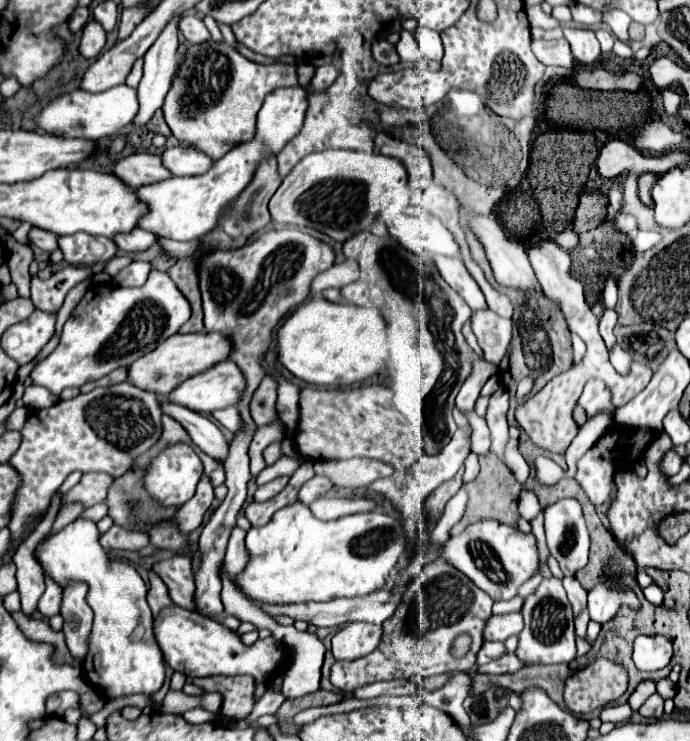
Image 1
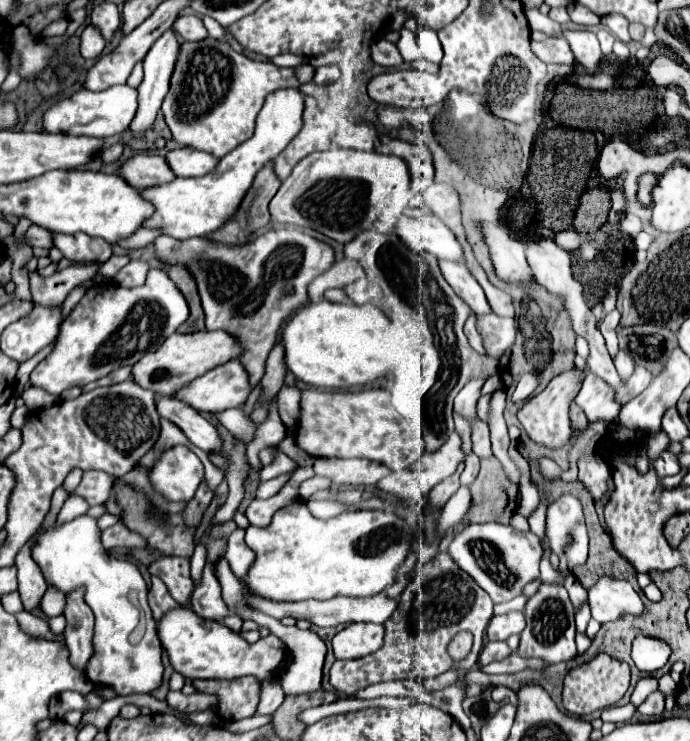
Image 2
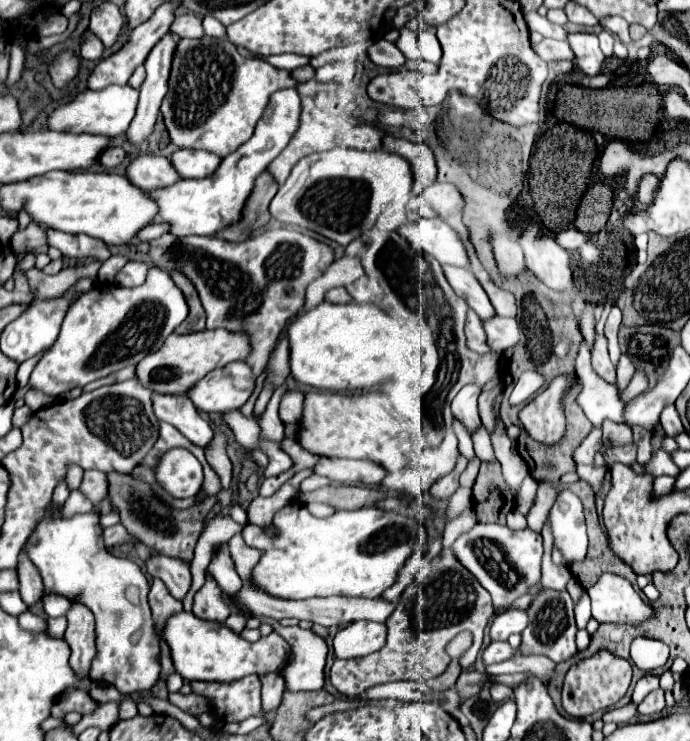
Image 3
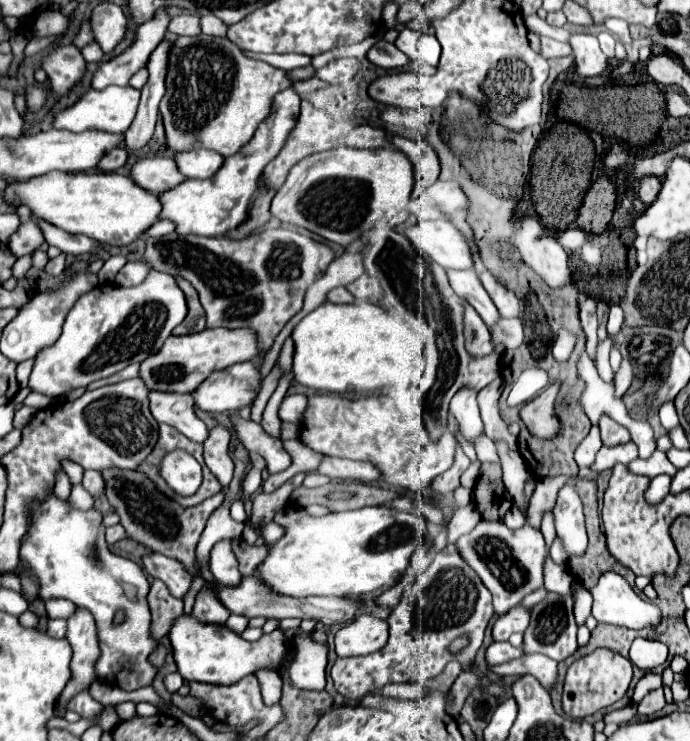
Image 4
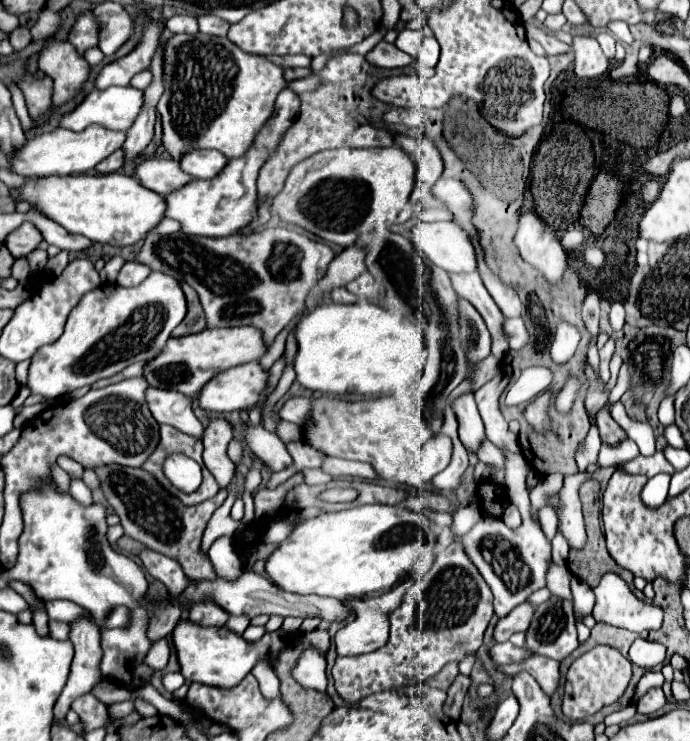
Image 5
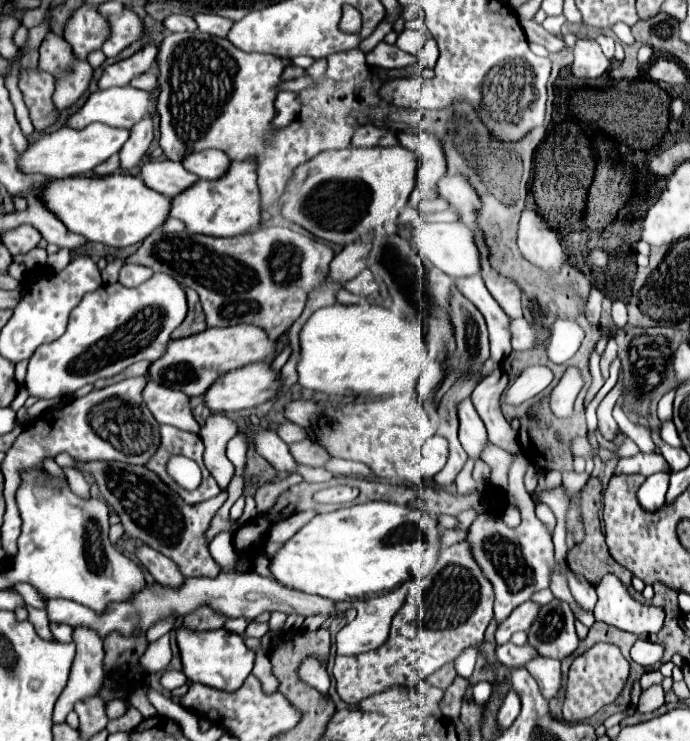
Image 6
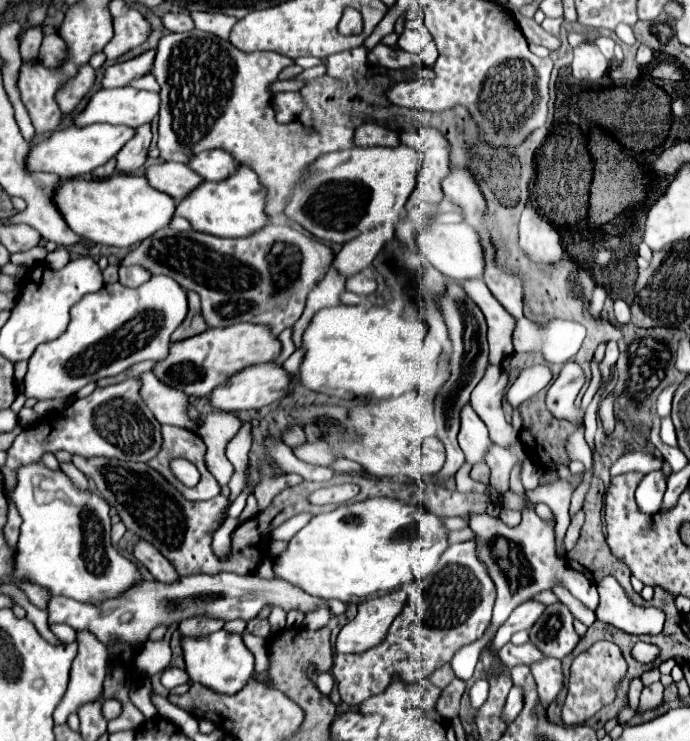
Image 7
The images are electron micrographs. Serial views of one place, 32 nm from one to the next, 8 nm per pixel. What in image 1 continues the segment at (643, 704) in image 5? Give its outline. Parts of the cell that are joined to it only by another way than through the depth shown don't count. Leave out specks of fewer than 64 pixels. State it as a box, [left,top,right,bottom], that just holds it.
[640,694,664,720]

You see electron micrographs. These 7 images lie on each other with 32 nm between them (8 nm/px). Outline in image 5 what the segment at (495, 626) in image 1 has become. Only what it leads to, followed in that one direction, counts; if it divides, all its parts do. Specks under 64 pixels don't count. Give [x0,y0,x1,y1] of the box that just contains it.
[494,602,534,642]

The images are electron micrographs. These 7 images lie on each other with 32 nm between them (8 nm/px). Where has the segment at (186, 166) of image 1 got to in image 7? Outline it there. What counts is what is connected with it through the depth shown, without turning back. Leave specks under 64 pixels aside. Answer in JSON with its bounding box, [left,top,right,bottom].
[186,150,236,182]

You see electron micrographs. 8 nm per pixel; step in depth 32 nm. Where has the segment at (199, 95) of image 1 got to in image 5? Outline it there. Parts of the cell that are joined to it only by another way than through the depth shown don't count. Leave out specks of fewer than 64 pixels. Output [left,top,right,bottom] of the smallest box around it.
[158,34,287,160]

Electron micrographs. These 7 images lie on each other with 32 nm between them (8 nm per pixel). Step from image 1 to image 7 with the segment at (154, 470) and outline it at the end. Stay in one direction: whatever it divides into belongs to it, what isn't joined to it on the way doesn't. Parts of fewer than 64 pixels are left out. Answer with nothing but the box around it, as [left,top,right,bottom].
[170,458,200,488]

